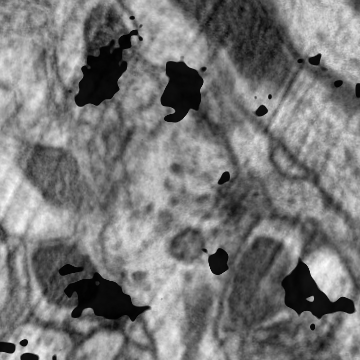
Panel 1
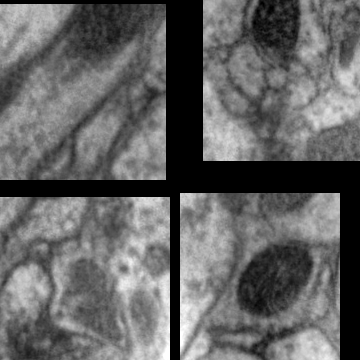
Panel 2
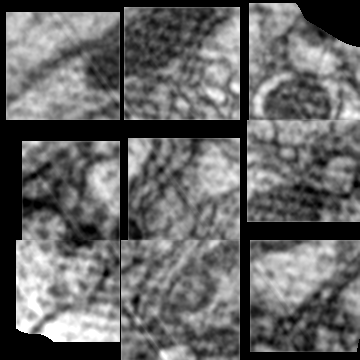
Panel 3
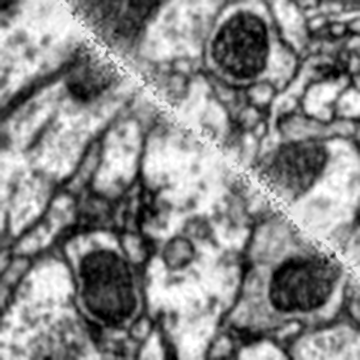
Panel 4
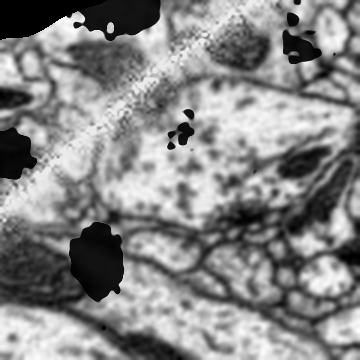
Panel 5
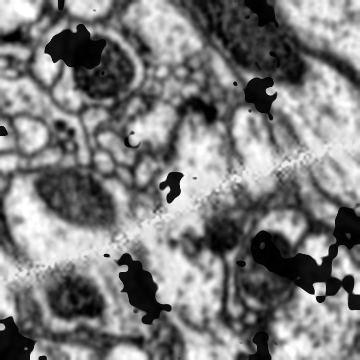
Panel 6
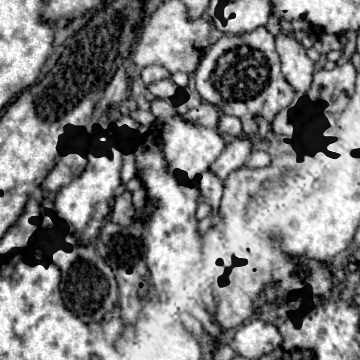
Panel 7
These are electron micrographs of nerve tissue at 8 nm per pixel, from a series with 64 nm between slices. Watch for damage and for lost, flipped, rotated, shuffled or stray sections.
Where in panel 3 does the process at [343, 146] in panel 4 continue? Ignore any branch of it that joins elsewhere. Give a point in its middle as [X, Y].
[274, 248]

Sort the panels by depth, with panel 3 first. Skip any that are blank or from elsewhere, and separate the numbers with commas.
3, 7, 6, 4, 1, 2, 5

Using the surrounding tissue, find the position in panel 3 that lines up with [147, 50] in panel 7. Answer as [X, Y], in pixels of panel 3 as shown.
[216, 50]

